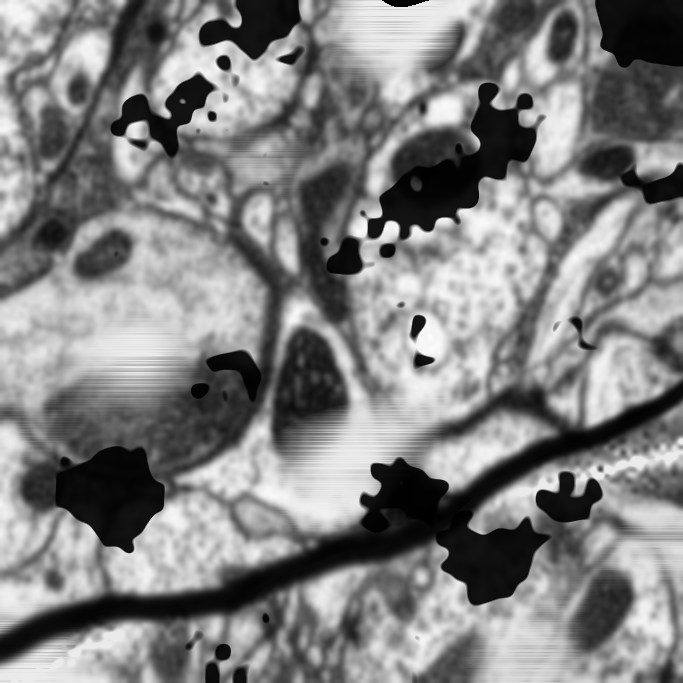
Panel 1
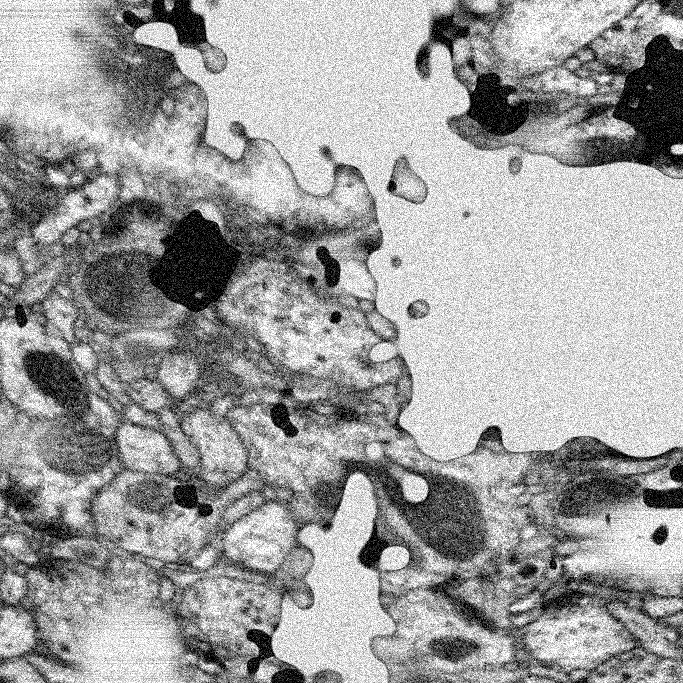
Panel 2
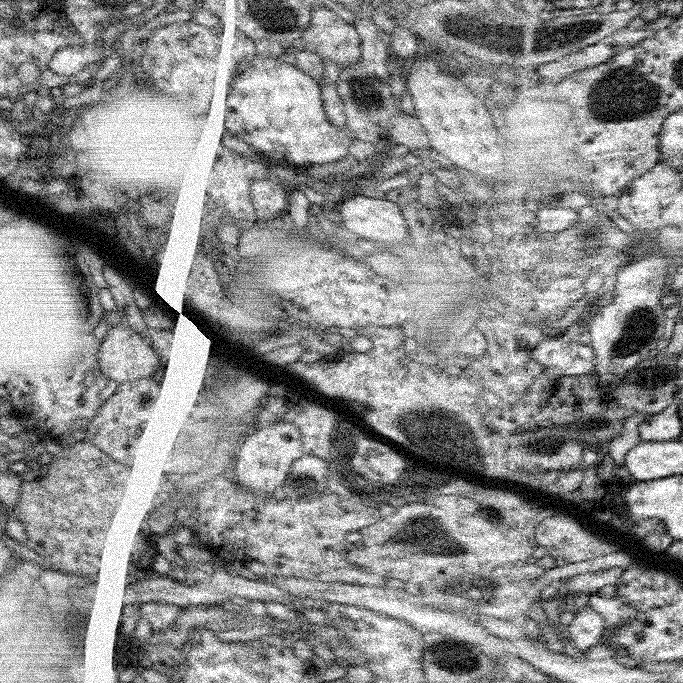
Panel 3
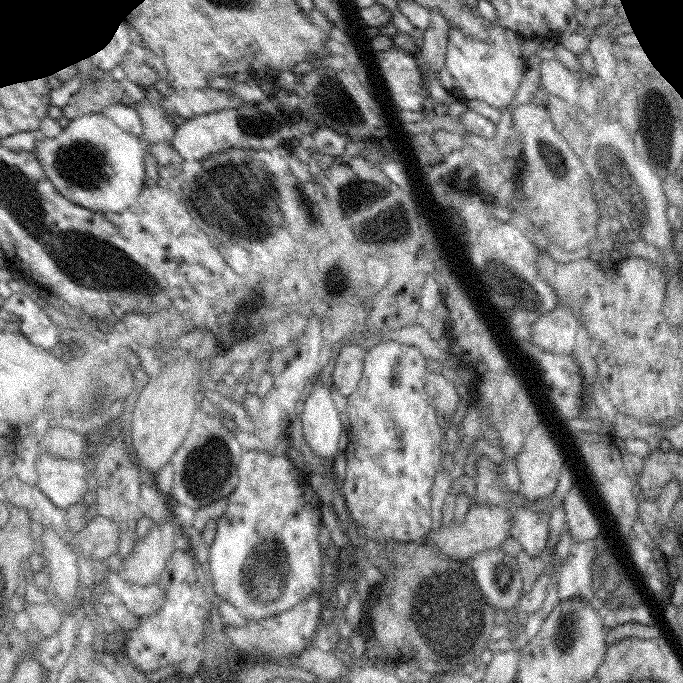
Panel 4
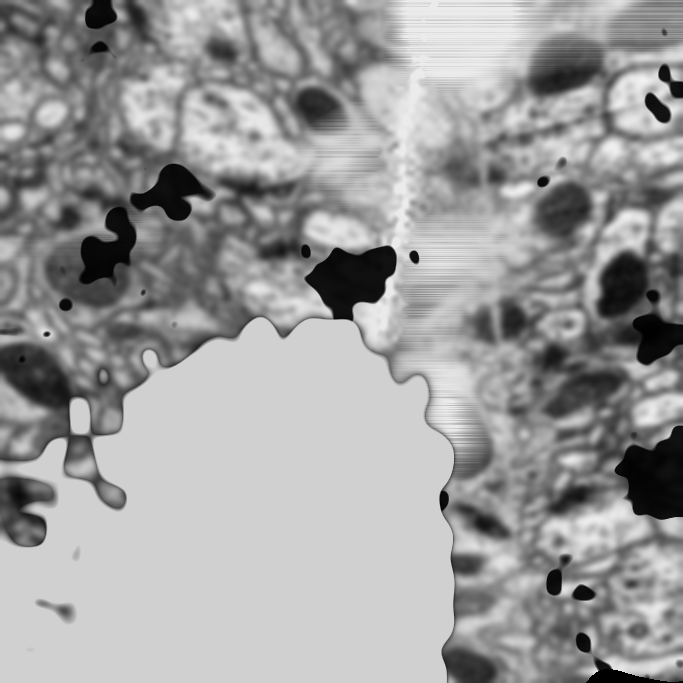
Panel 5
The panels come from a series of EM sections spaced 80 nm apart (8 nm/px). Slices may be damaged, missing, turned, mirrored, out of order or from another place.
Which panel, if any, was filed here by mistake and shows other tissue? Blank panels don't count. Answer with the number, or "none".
1

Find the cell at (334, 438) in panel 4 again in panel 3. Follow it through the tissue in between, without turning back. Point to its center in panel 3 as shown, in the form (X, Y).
(381, 221)

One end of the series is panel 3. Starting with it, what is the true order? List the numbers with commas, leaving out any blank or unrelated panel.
3, 5, 2, 4

